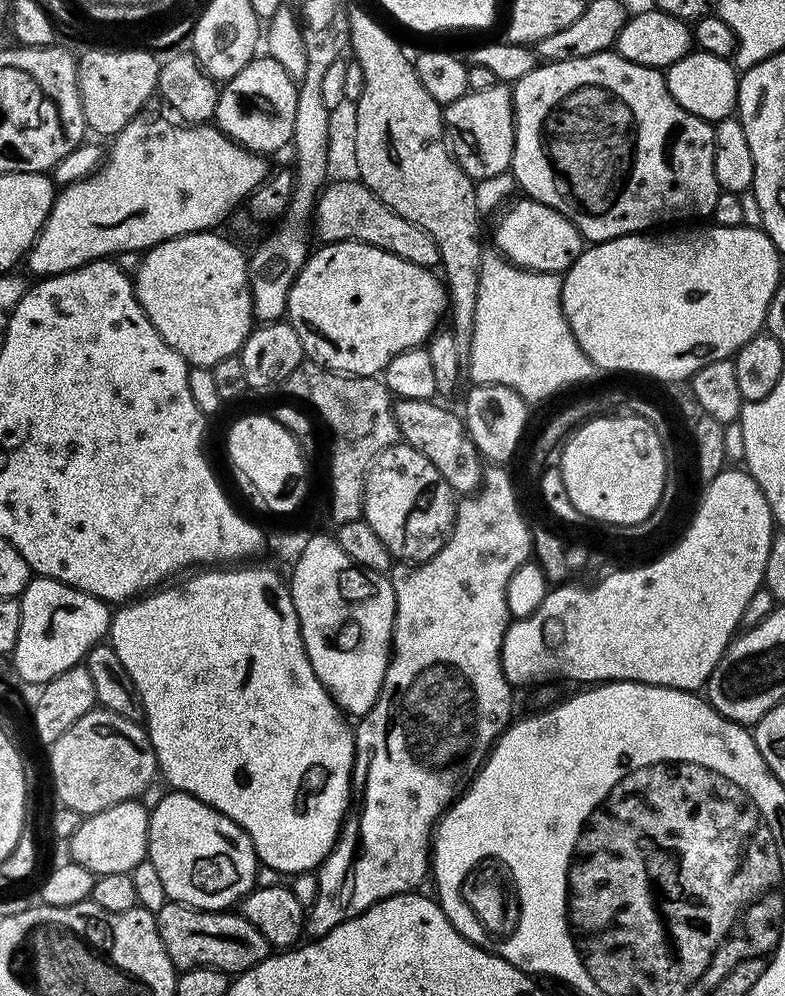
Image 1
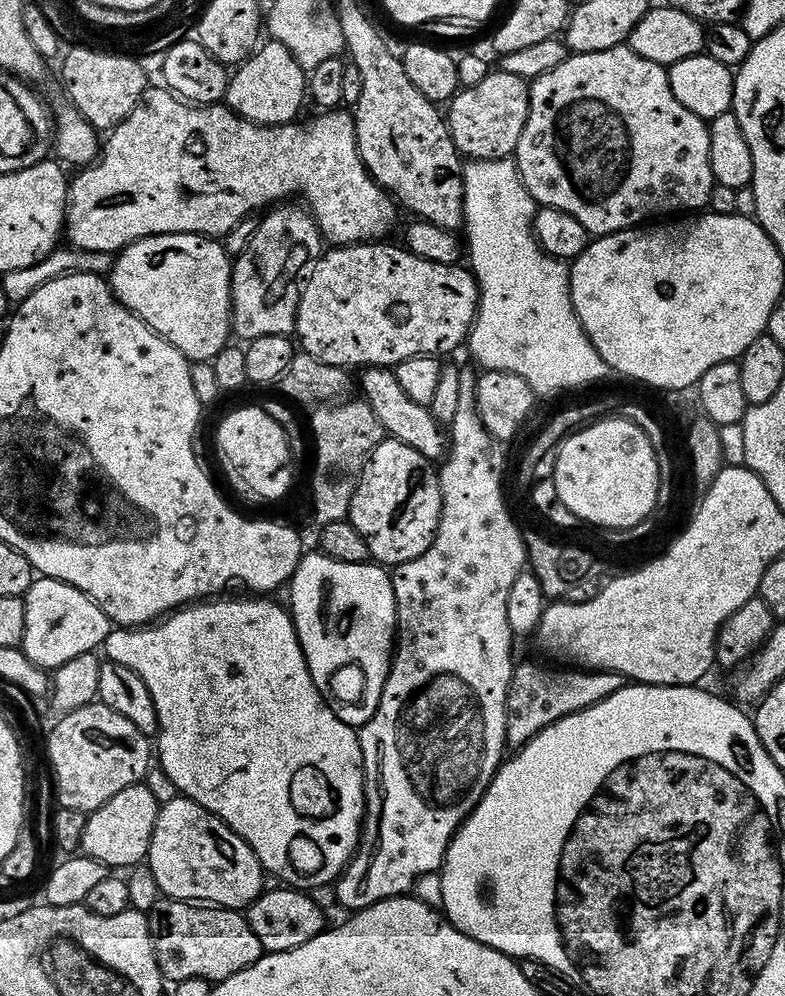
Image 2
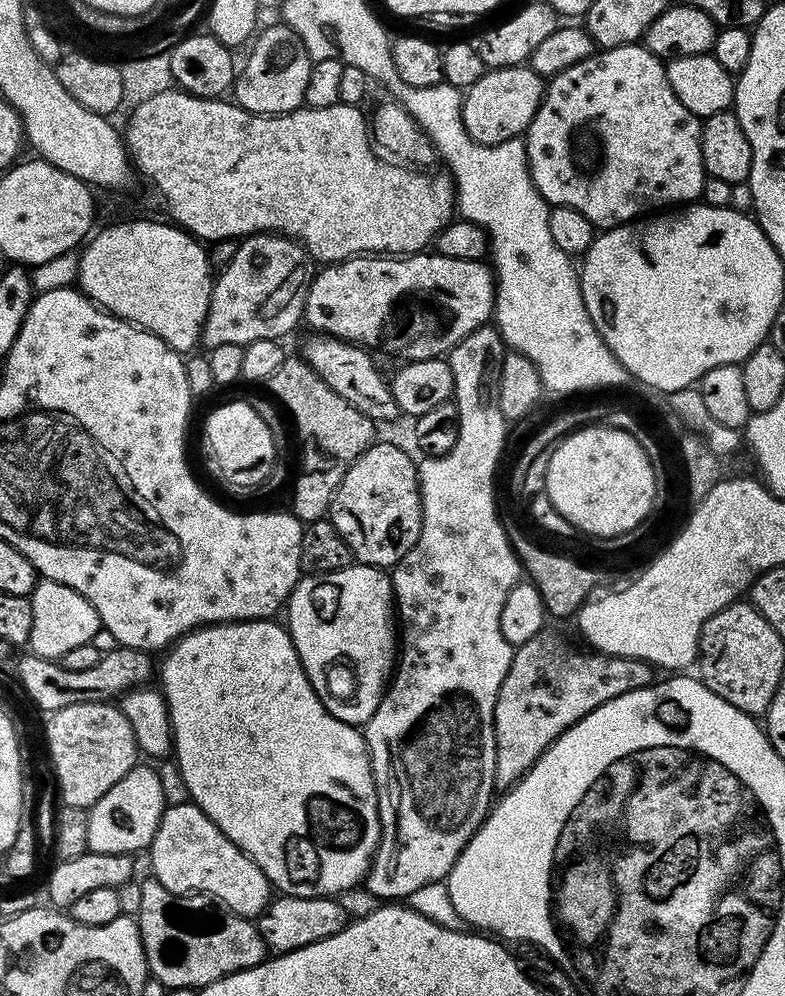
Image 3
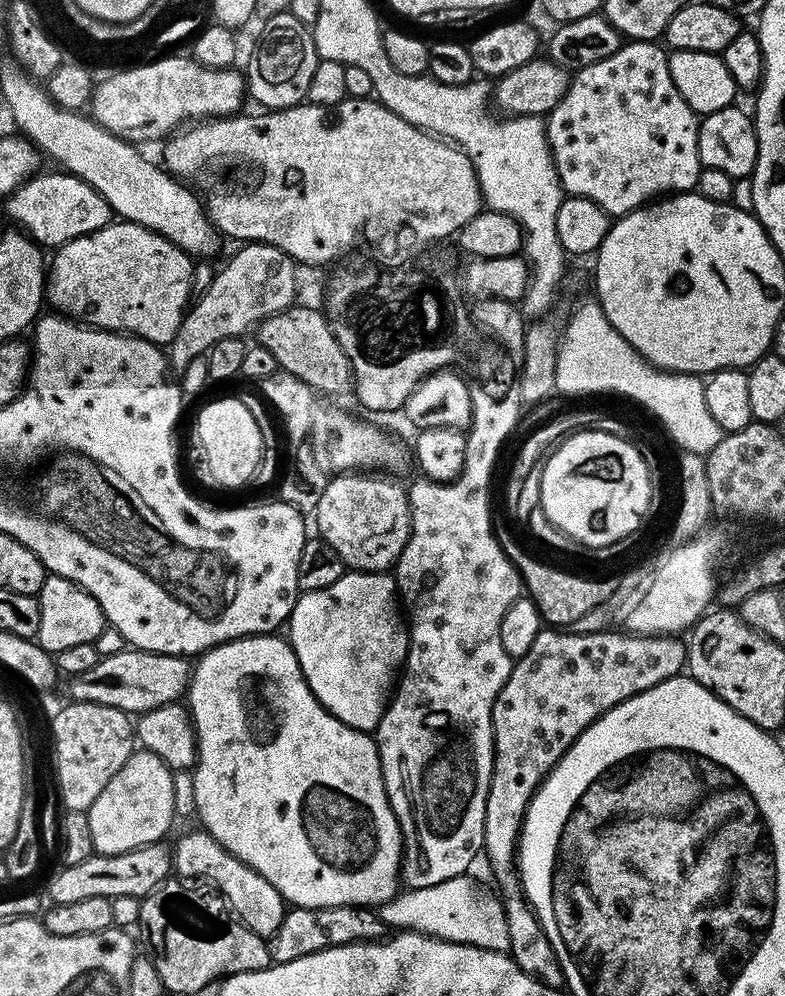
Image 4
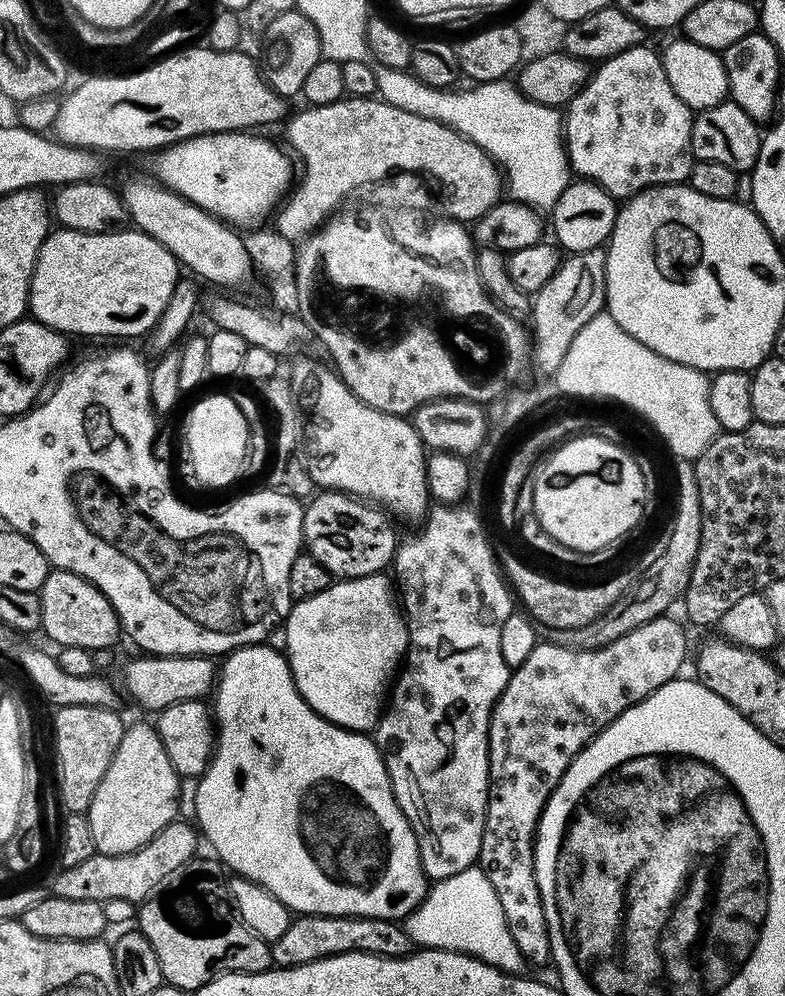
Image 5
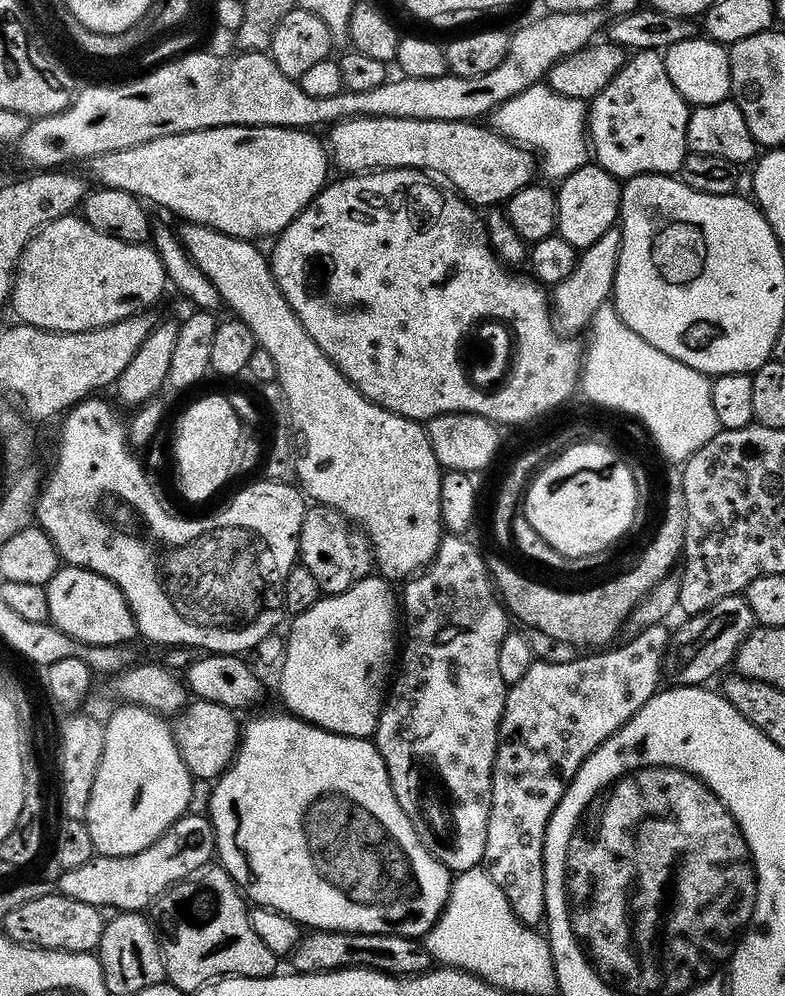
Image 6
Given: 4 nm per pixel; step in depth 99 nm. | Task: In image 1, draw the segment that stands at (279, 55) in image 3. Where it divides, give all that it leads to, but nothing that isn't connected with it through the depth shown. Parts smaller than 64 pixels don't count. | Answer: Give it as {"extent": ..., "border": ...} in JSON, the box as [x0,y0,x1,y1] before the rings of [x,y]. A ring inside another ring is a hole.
{"extent":[214,54,298,154],"border":[[[267,54],[257,55],[234,79],[220,88],[214,117],[215,127],[235,144],[251,152],[269,154],[287,145],[294,130],[294,106],[298,106],[297,81],[293,80],[276,59]]]}

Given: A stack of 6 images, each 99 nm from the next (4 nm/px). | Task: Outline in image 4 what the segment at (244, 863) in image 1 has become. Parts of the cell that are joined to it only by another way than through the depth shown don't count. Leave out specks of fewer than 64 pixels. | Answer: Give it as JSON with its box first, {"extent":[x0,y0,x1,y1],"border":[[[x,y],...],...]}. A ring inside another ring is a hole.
{"extent":[172,830,286,938],"border":[[[197,830],[188,832],[172,848],[172,862],[177,877],[201,876],[215,891],[227,900],[229,906],[236,911],[238,918],[254,934],[265,938],[274,934],[281,925],[286,911],[286,901],[262,874],[255,872],[249,864],[243,864],[234,854],[230,854],[210,833]]]}

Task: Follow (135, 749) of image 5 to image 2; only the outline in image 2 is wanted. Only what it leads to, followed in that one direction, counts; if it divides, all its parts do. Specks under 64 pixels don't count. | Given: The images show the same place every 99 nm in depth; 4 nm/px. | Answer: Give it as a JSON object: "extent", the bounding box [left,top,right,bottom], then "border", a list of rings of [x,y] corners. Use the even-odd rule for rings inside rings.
{"extent":[80,782,158,870],"border":[[[141,782],[126,786],[126,790],[118,790],[118,794],[110,798],[110,802],[90,813],[80,839],[83,855],[93,856],[112,870],[127,869],[147,857],[158,811],[158,799],[146,785],[147,783]]]}

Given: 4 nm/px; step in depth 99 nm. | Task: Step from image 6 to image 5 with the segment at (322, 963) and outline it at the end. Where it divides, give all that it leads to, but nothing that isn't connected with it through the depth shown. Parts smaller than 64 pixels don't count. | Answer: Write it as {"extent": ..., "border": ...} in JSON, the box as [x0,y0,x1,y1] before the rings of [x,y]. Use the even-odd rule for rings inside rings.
{"extent":[271,915,414,969],"border":[[[297,915],[286,926],[282,938],[271,941],[272,963],[277,969],[306,966],[322,958],[338,954],[361,952],[386,958],[407,956],[414,945],[410,934],[406,934],[403,923],[365,916],[306,916]]]}

